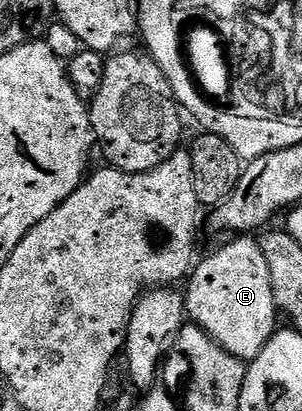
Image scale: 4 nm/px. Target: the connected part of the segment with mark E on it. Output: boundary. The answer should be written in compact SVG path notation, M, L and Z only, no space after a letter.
M237 236L229 242L226 246L221 246L218 250L213 250L201 263L198 261L196 265L192 267L191 273L188 275L187 283L189 282L189 291L184 291L183 297L185 300L185 313L187 315L188 321L192 325L200 327L201 330L205 332L223 350L226 354L236 360L252 360L259 356L259 352L270 340L273 339L275 331L278 329L279 323L277 323L277 318L279 319L279 311L277 309L277 303L273 300L273 285L269 283L269 266L265 262L265 255L263 253L262 247L260 245L256 246L253 243L254 239L249 236Z

